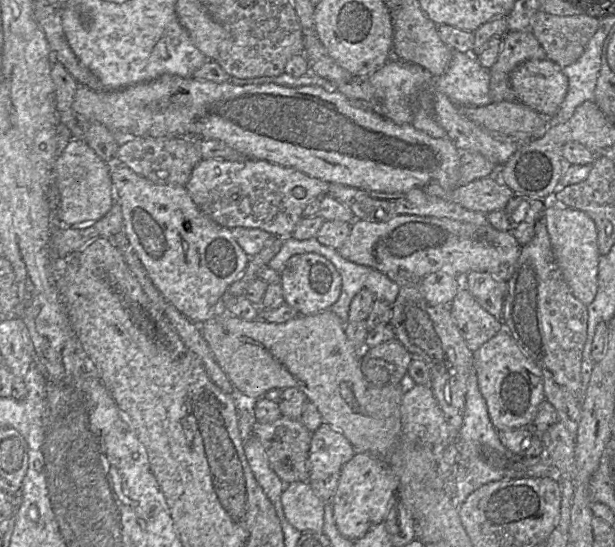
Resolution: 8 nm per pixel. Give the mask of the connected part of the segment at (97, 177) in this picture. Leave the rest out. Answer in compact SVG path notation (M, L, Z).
M71 139L54 164L54 183L59 193L57 220L60 226L93 224L103 218L115 203L115 192L109 165L88 147L83 139Z

